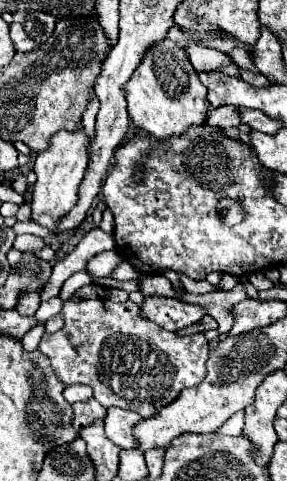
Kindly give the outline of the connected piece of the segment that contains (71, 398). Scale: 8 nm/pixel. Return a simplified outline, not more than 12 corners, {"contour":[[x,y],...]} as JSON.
{"contour":[[87,385],[67,387],[63,395],[69,403],[93,397]]}

